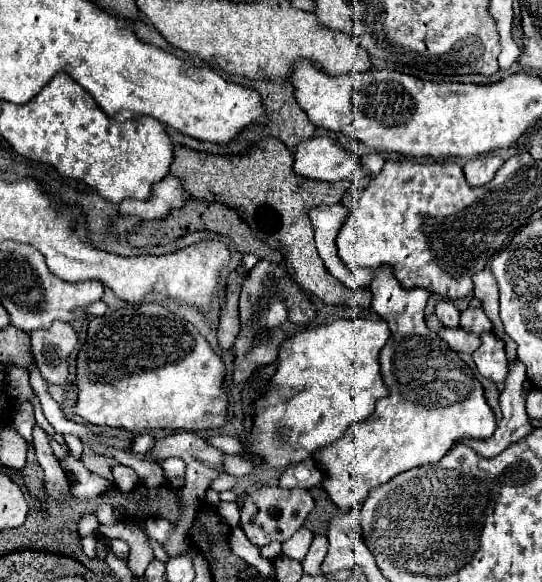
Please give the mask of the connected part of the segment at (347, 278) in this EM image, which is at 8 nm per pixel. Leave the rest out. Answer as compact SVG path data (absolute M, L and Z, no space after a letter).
M320 205L310 211L310 221L316 231L316 249L322 257L326 269L348 287L364 287L368 283L368 273L360 273L360 281L356 273L352 273L344 261L340 261L336 253L336 235L348 217L348 209L344 205Z

